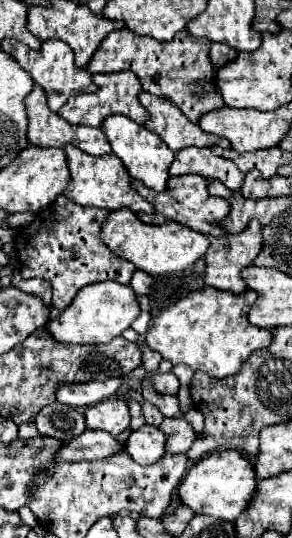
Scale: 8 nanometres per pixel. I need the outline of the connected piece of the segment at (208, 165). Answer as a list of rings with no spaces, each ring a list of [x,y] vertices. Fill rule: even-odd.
[[[186,147],[180,149],[168,169],[170,175],[186,175],[186,173],[198,173],[206,179],[218,179],[228,189],[240,189],[244,175],[240,175],[238,167],[224,159],[214,155],[210,149],[198,149],[198,147]]]

